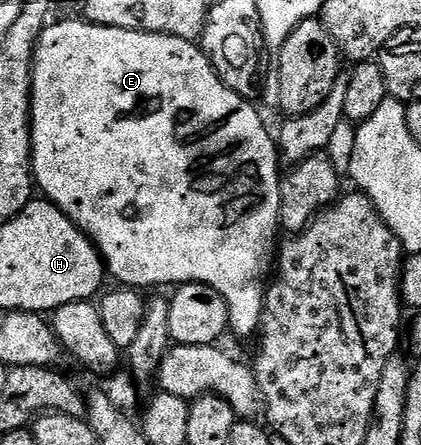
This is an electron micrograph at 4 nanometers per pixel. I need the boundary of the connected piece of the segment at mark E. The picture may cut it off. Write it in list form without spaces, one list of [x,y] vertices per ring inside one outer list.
[[[77,18],[77,20],[60,20],[57,24],[56,21],[49,23],[48,27],[44,29],[43,34],[40,35],[39,42],[36,44],[36,53],[32,59],[32,114],[30,117],[30,127],[32,129],[32,175],[34,177],[35,187],[39,191],[41,188],[44,191],[41,193],[47,199],[51,200],[53,204],[58,205],[80,227],[80,231],[86,233],[92,239],[96,249],[100,251],[101,256],[104,258],[107,275],[111,279],[113,276],[120,283],[117,285],[127,286],[132,290],[145,290],[144,288],[152,288],[155,284],[172,284],[171,286],[205,284],[214,290],[218,290],[218,294],[222,294],[222,298],[228,307],[228,326],[231,335],[255,337],[260,326],[260,319],[264,313],[266,281],[269,279],[270,273],[274,268],[274,244],[272,248],[272,239],[275,238],[276,232],[279,233],[281,231],[280,181],[282,179],[282,161],[276,150],[276,141],[273,133],[271,131],[268,133],[268,128],[264,125],[264,120],[260,117],[259,110],[252,103],[253,101],[251,99],[239,96],[234,90],[230,90],[230,86],[226,86],[222,82],[222,78],[214,70],[214,66],[208,61],[208,57],[204,55],[203,51],[193,41],[174,38],[173,36],[107,28],[106,26],[90,24],[83,18]]]

